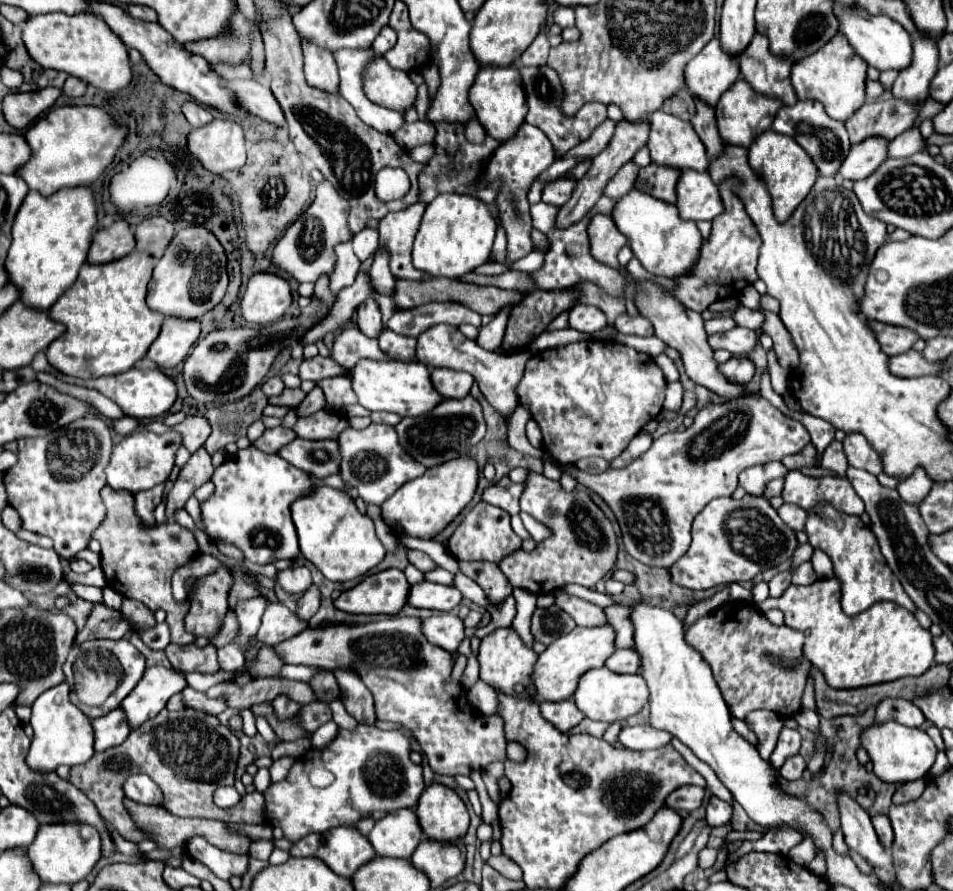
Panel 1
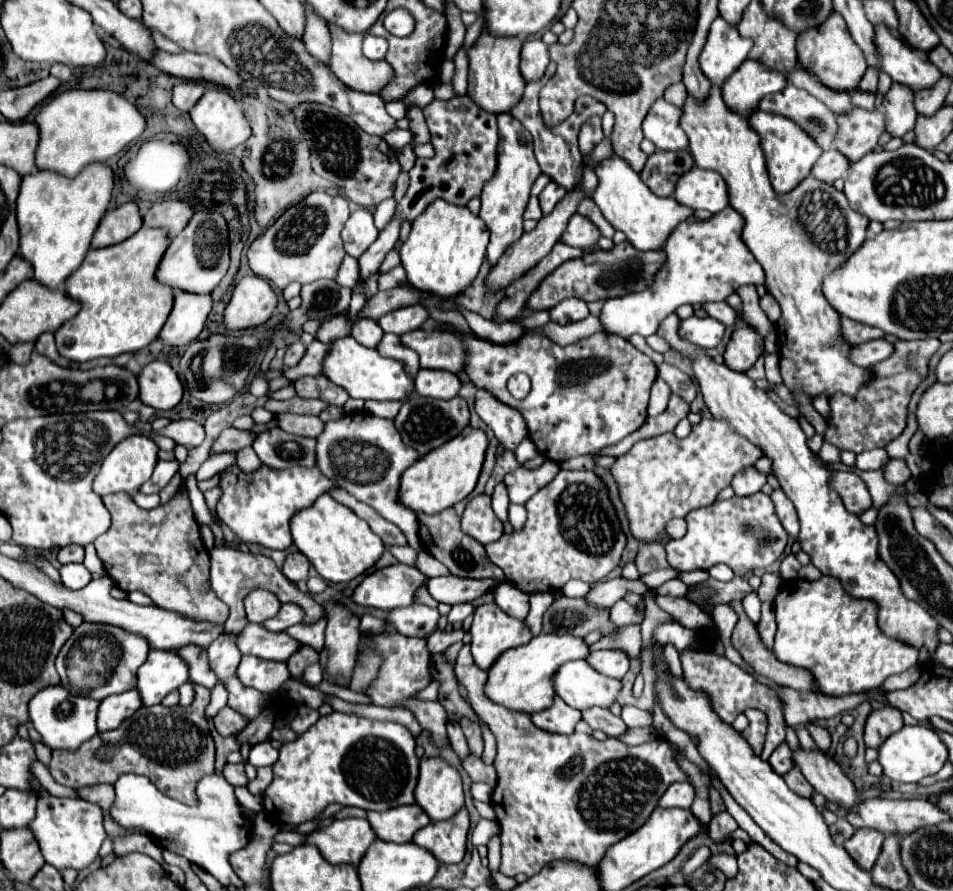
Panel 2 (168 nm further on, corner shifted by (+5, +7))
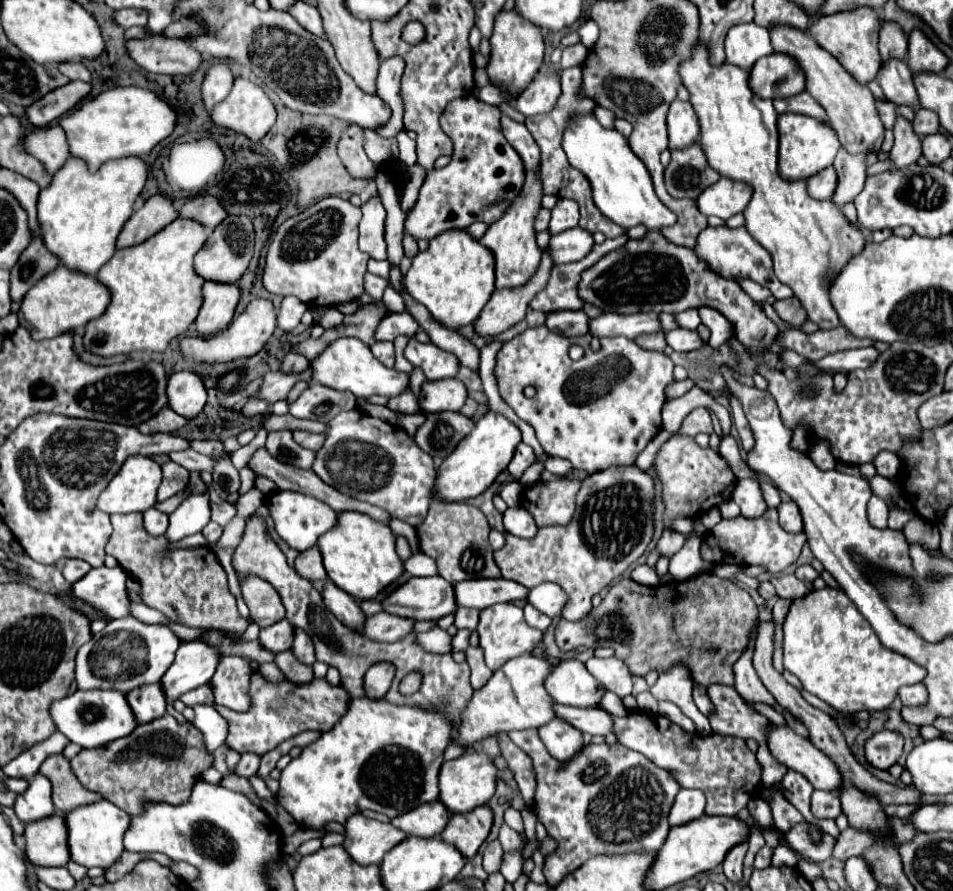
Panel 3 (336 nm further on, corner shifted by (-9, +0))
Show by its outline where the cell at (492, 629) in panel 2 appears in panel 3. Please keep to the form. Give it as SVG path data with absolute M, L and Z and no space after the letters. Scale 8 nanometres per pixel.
M499 604L499 606L489 606L479 614L479 624L477 624L477 634L479 634L479 646L483 648L485 654L485 664L491 670L497 670L503 666L503 662L527 654L541 638L543 632L529 626L523 618L523 608L517 604Z

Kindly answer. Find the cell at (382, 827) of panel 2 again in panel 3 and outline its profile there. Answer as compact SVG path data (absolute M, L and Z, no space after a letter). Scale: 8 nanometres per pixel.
M441 800L417 806L415 810L409 810L407 814L401 814L399 818L391 820L393 826L399 826L399 830L407 832L409 836L423 836L423 838L441 834L447 822L449 822L449 810L443 806Z

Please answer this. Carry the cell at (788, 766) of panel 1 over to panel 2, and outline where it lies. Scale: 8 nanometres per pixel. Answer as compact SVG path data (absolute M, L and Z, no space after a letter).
M793 765L793 767L791 767L791 771L783 775L783 779L785 779L785 783L789 785L789 789L797 791L797 793L799 793L799 795L803 795L803 797L811 797L813 787L811 787L811 785L809 785L809 781L803 777L803 773L799 771L799 767L797 767L797 765Z

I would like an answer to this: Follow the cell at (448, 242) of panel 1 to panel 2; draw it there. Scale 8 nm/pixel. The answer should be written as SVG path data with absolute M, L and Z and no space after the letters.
M435 199L413 221L409 239L401 245L401 265L407 271L407 281L423 291L433 291L445 299L465 291L485 259L485 247L489 243L489 229L479 215L473 215L469 207L455 205L445 199Z

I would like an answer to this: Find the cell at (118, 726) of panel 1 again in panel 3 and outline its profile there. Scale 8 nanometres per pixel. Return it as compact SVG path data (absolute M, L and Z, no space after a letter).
M153 682L131 690L127 694L127 700L135 710L135 718L139 718L139 724L161 718L167 708L167 696L161 688L161 682Z

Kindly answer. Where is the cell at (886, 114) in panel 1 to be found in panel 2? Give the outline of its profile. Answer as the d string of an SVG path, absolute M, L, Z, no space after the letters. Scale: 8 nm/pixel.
M851 107L851 111L837 117L837 125L839 131L833 145L843 151L851 163L855 163L879 145L879 137L885 131L885 113L879 109L867 111Z

